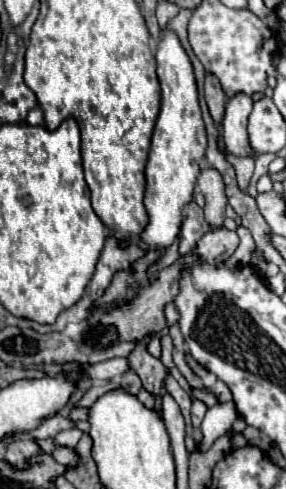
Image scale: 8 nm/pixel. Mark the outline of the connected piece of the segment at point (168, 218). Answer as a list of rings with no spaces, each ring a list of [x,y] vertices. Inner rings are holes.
[[[165,28],[161,30],[161,38],[157,42],[155,50],[155,60],[157,60],[157,76],[161,82],[161,112],[157,116],[157,124],[153,130],[151,138],[151,150],[149,150],[149,160],[145,168],[147,176],[147,192],[145,192],[145,208],[149,214],[149,224],[141,236],[143,242],[151,246],[149,254],[141,260],[137,260],[131,268],[131,272],[119,272],[113,278],[113,284],[109,290],[103,294],[103,298],[97,300],[97,306],[101,310],[115,306],[125,300],[127,292],[137,288],[147,278],[147,266],[159,258],[159,254],[173,244],[173,240],[179,234],[179,226],[183,220],[183,208],[191,202],[195,182],[199,168],[203,166],[205,158],[205,148],[207,148],[207,132],[205,124],[201,118],[201,108],[199,108],[199,94],[197,94],[197,84],[195,84],[195,72],[193,64],[181,46],[179,36]]]

